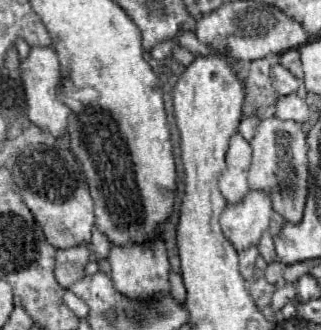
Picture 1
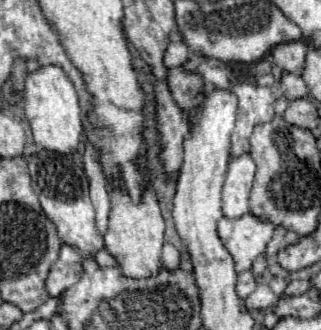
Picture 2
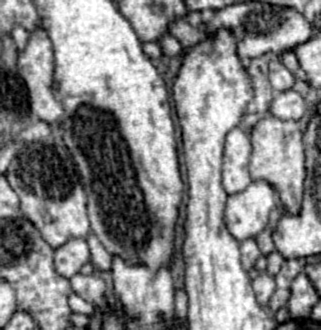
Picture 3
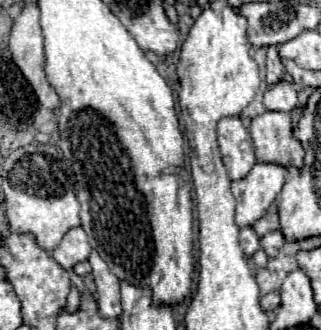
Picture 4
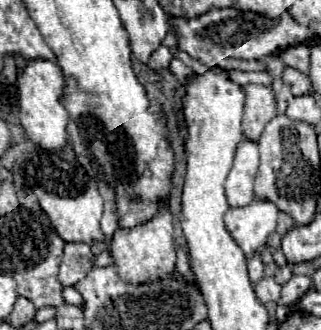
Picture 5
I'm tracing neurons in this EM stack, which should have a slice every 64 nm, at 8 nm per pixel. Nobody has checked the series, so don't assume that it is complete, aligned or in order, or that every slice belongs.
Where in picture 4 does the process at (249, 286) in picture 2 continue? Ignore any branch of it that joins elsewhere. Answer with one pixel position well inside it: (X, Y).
(250, 243)

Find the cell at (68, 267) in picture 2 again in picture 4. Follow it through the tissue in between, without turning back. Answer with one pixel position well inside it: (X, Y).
(76, 249)

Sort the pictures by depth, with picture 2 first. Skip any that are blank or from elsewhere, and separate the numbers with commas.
2, 5, 1, 3, 4

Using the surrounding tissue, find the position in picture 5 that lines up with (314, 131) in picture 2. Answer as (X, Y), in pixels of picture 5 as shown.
(320, 129)

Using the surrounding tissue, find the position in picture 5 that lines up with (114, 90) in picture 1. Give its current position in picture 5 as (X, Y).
(107, 94)

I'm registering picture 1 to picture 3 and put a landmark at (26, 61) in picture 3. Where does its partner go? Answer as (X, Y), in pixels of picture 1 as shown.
(26, 61)

